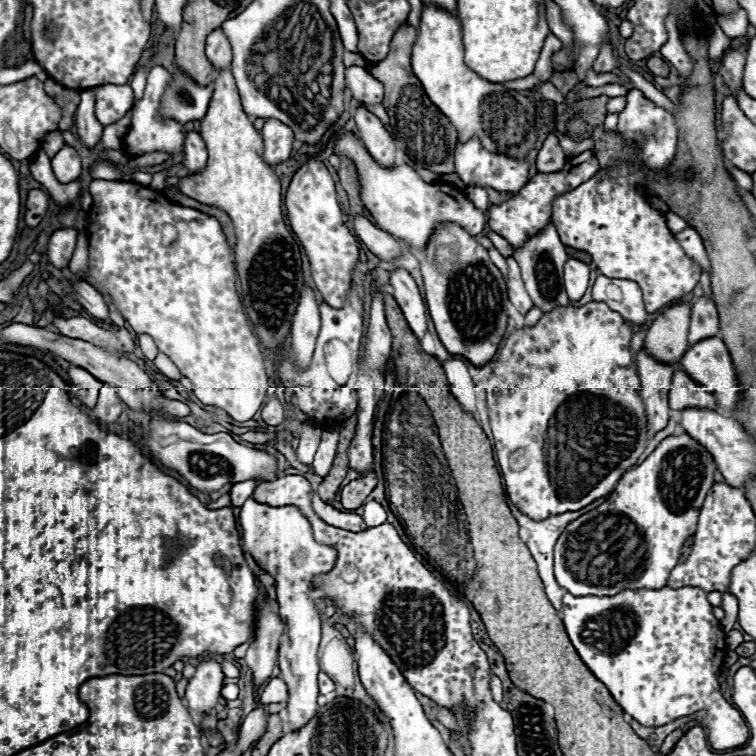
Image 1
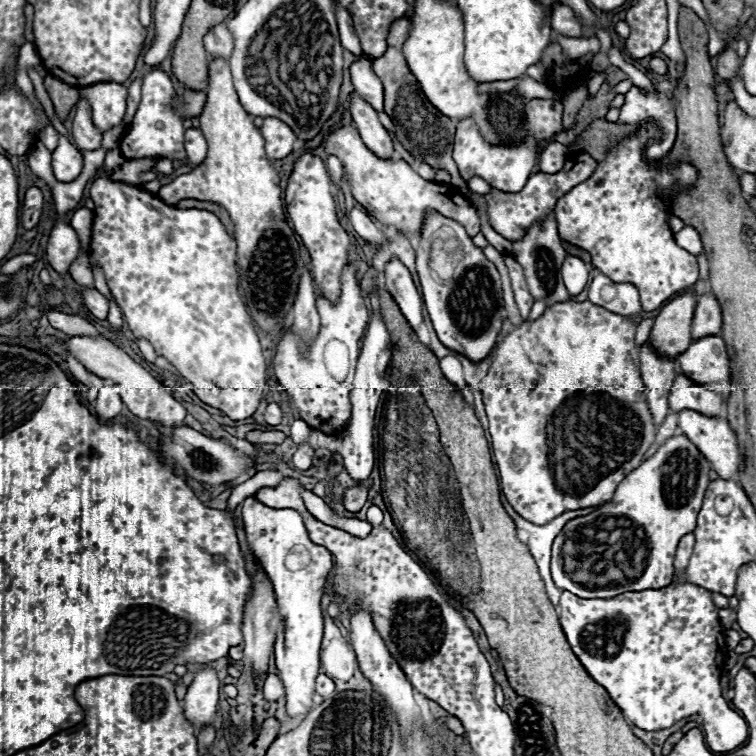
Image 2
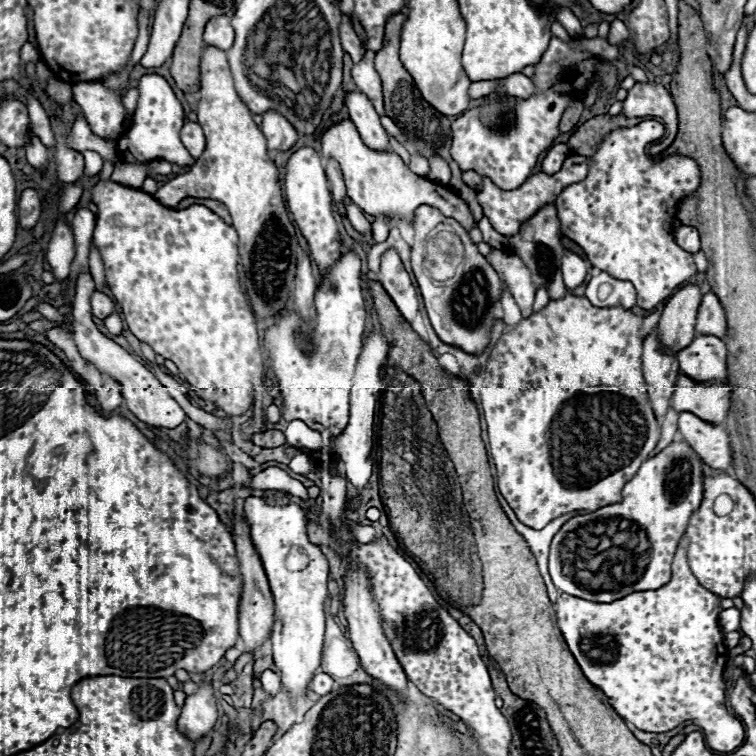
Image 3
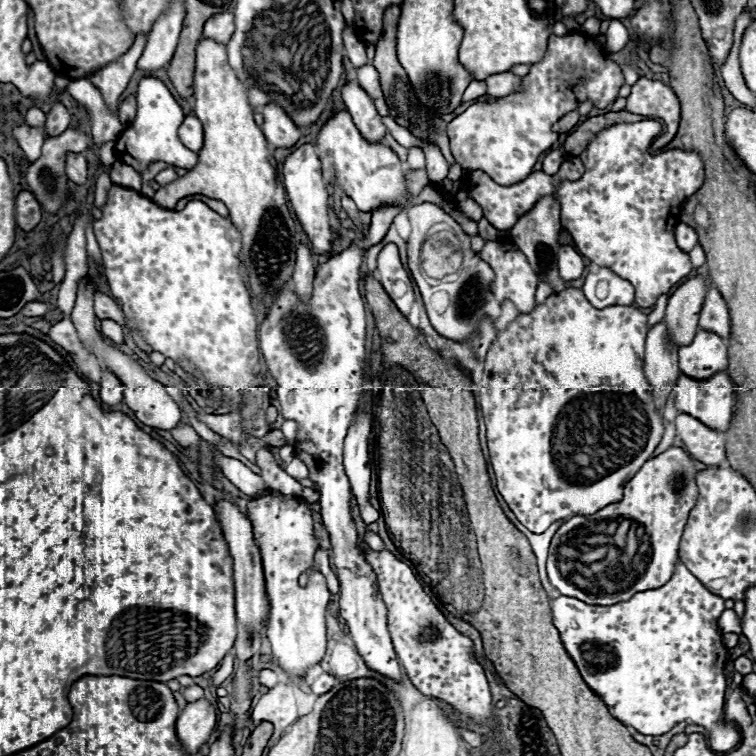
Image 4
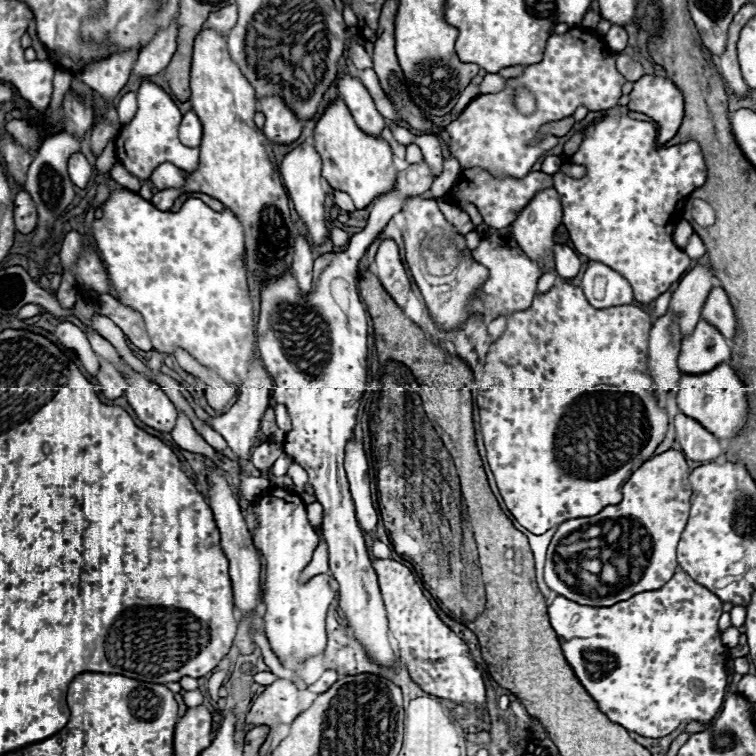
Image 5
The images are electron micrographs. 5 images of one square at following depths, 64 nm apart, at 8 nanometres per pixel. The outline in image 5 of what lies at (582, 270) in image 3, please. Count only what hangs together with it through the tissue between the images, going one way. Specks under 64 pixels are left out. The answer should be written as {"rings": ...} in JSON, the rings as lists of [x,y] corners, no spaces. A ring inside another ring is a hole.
{"rings":[[[558,244],[554,246],[554,258],[556,258],[556,272],[560,278],[574,278],[580,272],[580,258],[576,254],[576,250],[572,250],[570,246]]]}

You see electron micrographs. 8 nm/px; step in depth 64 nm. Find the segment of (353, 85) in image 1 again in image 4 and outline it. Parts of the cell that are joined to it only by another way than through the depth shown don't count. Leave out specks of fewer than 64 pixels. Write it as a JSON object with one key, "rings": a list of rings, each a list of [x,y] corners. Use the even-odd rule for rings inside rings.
{"rings":[[[366,64],[366,66],[356,68],[356,80],[362,86],[362,90],[366,90],[368,96],[374,100],[378,114],[380,116],[388,116],[388,106],[386,106],[386,100],[384,100],[382,90],[380,90],[376,68],[372,64]]]}

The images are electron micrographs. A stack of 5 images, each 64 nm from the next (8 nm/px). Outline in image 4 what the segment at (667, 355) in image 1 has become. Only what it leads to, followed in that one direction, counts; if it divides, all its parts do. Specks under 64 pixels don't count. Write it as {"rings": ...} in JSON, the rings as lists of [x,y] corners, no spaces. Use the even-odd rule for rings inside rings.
{"rings":[[[694,276],[686,280],[670,298],[664,314],[668,338],[676,346],[688,346],[698,330],[698,314],[700,306],[704,304],[706,294],[706,280]]]}

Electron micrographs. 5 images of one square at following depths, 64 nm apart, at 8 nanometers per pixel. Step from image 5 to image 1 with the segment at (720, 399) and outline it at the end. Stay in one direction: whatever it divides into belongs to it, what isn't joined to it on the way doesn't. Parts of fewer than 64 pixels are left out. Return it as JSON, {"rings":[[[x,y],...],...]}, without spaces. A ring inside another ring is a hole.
{"rings":[[[684,370],[674,372],[674,382],[668,390],[668,400],[670,400],[670,408],[672,410],[684,410],[684,408],[708,408],[708,410],[716,410],[716,396],[712,392],[708,392],[706,388],[698,386]]]}

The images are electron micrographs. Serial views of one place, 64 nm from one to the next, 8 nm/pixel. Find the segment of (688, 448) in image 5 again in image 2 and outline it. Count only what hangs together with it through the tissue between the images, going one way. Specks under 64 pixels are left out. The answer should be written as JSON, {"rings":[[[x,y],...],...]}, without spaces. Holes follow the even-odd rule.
{"rings":[[[682,410],[678,426],[698,446],[698,450],[712,462],[712,468],[724,480],[736,480],[744,464],[744,454],[738,446],[736,432],[726,418],[704,416],[694,410]]]}

